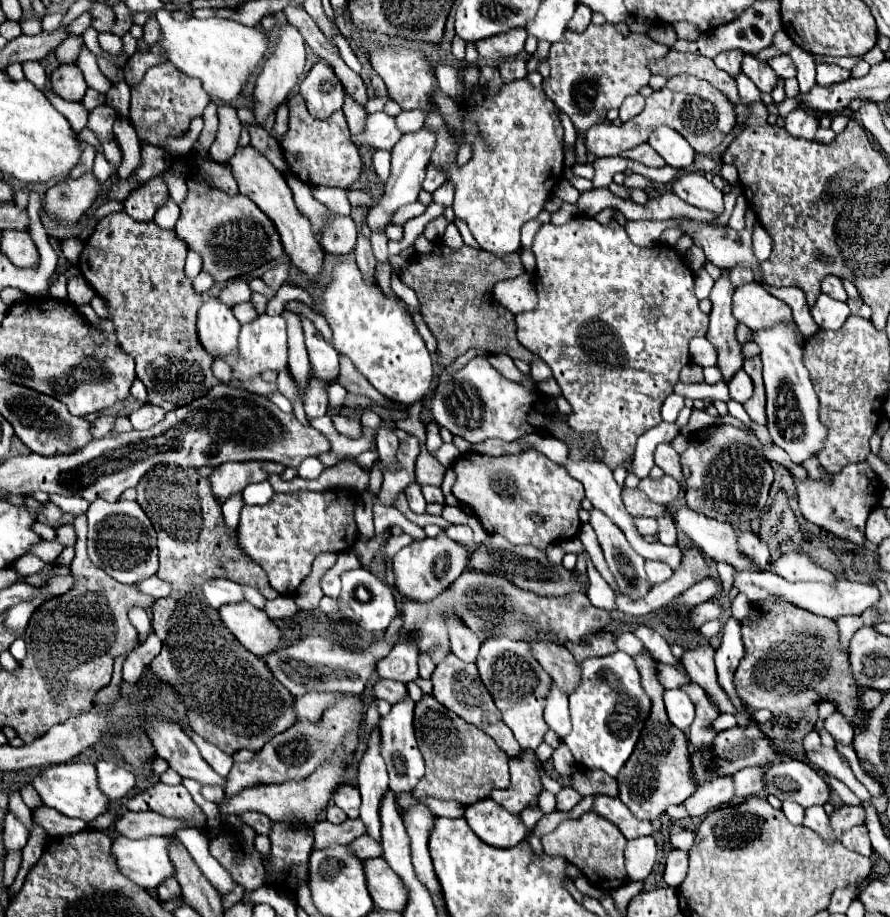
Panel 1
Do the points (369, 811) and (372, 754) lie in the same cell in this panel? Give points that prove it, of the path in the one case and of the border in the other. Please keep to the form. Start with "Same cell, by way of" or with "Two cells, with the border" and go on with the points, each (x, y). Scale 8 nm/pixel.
Same cell, by way of (369, 783)

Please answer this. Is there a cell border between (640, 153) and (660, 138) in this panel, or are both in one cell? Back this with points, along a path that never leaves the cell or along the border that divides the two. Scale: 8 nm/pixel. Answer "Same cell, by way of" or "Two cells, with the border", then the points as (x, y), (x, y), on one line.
Two cells, with the border (647, 143), (660, 154), (667, 165)

